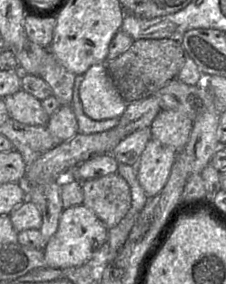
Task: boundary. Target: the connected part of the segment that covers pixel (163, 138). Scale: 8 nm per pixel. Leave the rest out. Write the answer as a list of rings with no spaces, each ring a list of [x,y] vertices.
[[[160,111],[150,126],[151,138],[176,151],[181,150],[189,140],[193,123],[182,112]]]

